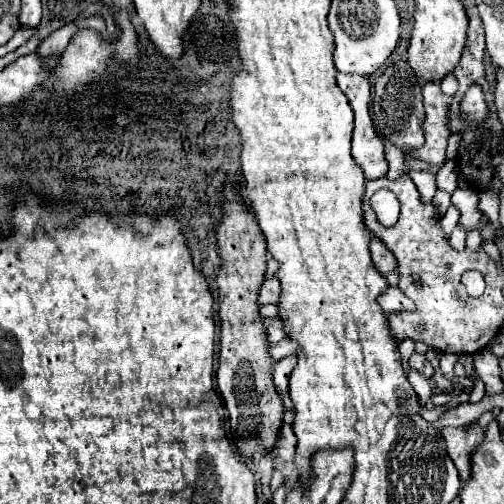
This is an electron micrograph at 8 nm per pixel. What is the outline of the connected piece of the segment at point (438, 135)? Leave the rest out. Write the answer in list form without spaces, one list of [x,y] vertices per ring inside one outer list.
[[[439,83],[423,85],[425,145],[421,149],[413,151],[413,157],[421,159],[429,165],[435,165],[435,167],[441,167],[443,159],[445,159],[445,149],[447,149],[447,139],[449,139],[449,131],[445,127],[449,101],[451,101],[451,97],[441,93]]]

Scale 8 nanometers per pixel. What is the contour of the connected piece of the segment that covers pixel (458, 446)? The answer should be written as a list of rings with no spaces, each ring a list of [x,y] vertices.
[[[479,425],[447,427],[441,433],[447,441],[447,453],[451,461],[455,463],[461,479],[467,481],[471,477],[471,451],[475,451],[475,447],[483,443],[485,439],[483,429]]]

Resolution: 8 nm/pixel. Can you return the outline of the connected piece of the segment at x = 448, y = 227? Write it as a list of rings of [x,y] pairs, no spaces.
[[[450,205],[443,219],[440,220],[445,237],[449,239],[450,234],[458,224],[460,213],[454,205]]]

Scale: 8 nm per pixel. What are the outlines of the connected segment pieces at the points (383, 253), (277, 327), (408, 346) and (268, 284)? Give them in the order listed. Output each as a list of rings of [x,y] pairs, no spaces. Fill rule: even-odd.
[[[377,237],[371,239],[369,249],[371,249],[371,257],[373,257],[375,267],[377,267],[383,275],[387,275],[387,273],[391,273],[391,271],[397,269],[397,261],[393,259],[393,253],[391,253],[387,247],[383,247],[383,243],[379,243]]]
[[[279,317],[263,318],[263,325],[265,327],[265,333],[267,333],[267,340],[270,344],[277,344],[284,340],[281,339],[282,321]]]
[[[407,338],[399,343],[399,353],[401,353],[401,359],[403,359],[403,369],[405,371],[409,371],[407,361],[409,361],[409,357],[411,357],[413,351],[415,351],[415,341],[412,339]]]
[[[265,279],[265,283],[261,285],[259,303],[261,303],[261,305],[279,303],[279,299],[281,299],[281,285],[277,283],[277,279]]]

